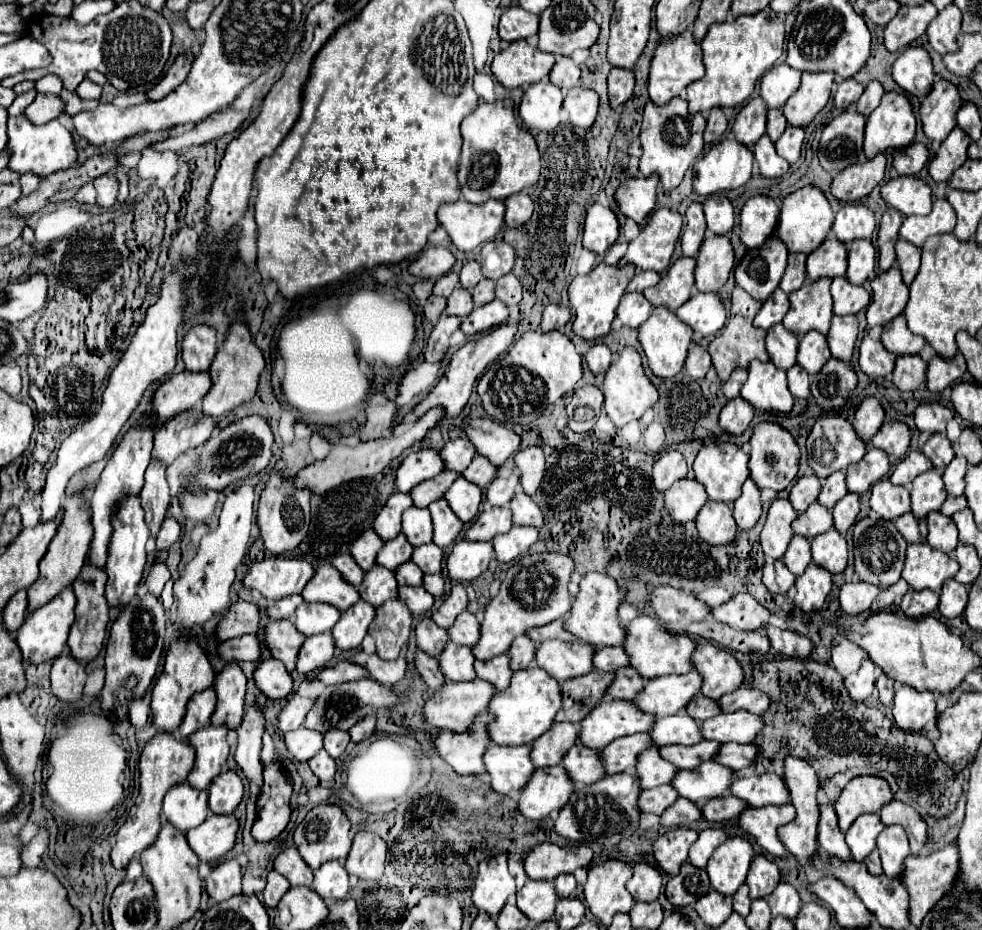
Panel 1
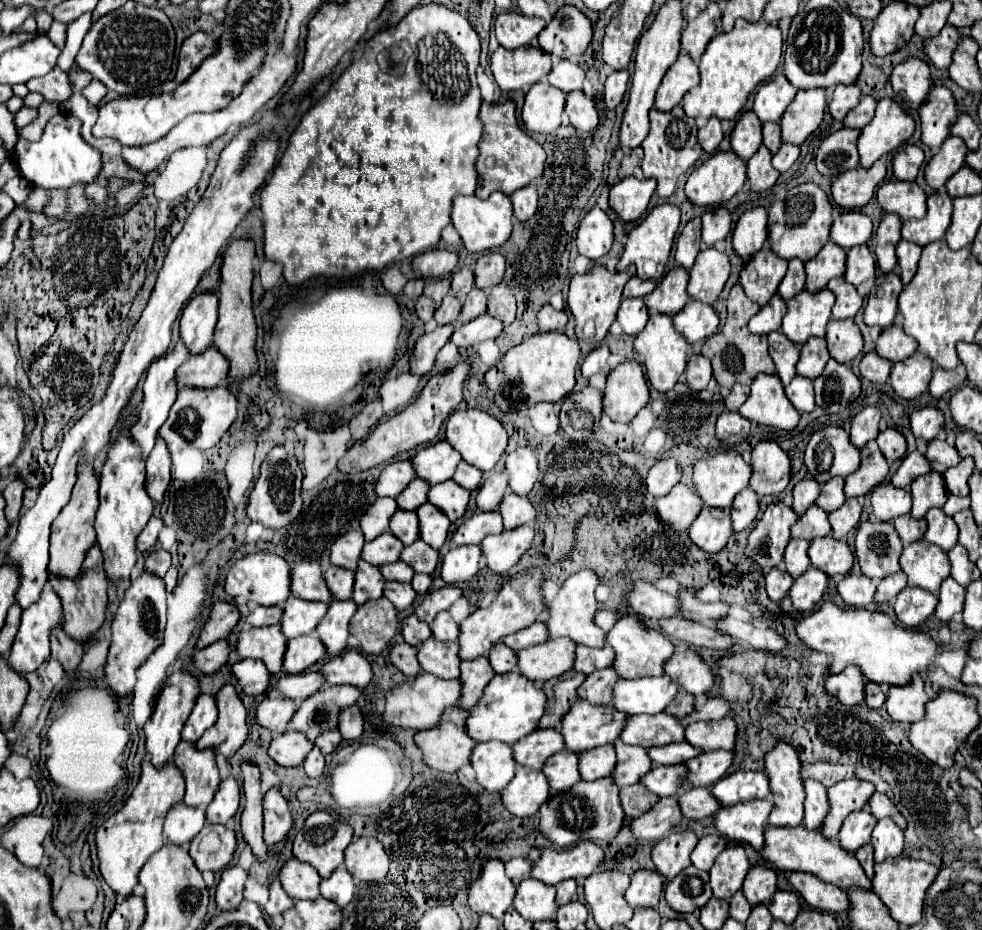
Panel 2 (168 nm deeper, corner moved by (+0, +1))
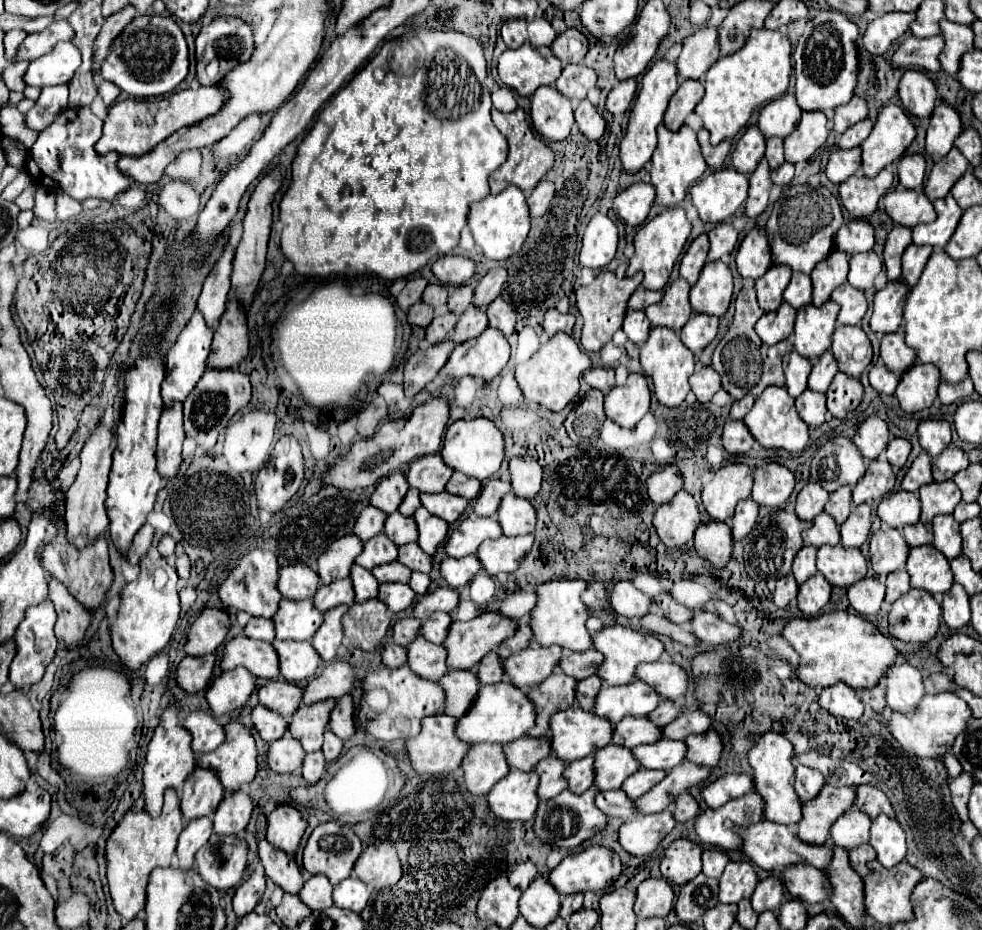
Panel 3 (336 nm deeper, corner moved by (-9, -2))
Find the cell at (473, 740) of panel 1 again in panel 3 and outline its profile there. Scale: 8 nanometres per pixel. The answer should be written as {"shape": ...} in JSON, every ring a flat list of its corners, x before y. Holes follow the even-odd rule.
{"shape":[[437,713,433,717,421,719,421,733,417,737,405,741,411,767,419,775,441,775,441,773,455,771,461,767,461,759,465,757,469,745,465,745,465,741,457,739,455,725,457,725,455,717,449,717,445,713]]}

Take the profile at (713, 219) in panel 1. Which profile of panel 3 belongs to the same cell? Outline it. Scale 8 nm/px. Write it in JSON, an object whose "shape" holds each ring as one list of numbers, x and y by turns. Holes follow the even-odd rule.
{"shape":[[719,223,711,233,709,233,709,261,719,261,723,255,729,255,735,245,737,245,737,229,731,223]]}

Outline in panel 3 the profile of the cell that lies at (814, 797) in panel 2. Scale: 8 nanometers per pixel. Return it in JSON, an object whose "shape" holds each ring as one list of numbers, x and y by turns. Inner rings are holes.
{"shape":[[797,765,795,777,793,777,793,787,795,787,795,793,803,801,813,799,821,791,823,785,825,785,825,779,821,777,821,773,817,773,815,769,809,769,805,765]]}

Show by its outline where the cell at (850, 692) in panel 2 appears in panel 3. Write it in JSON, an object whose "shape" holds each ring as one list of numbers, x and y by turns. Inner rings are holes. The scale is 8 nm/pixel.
{"shape":[[843,683,821,689,817,701,833,717,859,719,863,715,863,703,855,695,855,689,851,689,849,685,843,685]]}

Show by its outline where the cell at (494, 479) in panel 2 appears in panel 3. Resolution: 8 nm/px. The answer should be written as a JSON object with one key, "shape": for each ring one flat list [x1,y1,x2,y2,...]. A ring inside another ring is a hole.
{"shape":[[489,479,485,481,481,493,475,499,475,515,479,517,495,517,499,501,505,493,511,491,511,483,509,481,501,481,501,479]]}

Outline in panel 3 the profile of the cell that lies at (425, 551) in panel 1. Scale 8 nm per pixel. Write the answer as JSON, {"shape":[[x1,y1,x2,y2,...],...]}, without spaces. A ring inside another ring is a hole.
{"shape":[[407,543,399,547,399,557,397,557,403,565,407,565,411,571,421,571,421,573,429,573,431,571,431,555,423,553,419,549,417,543]]}

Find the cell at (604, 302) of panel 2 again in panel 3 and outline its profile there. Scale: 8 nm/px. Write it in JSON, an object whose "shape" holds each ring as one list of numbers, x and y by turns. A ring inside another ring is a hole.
{"shape":[[603,271,595,277,595,281,591,285,579,287,575,291,577,295,577,309,583,317,583,331,581,331,581,345,585,351,599,351,605,343,611,341,613,333,621,327,623,317,627,313,627,301,633,295,633,291,641,285,641,273,633,275,633,277,623,277,617,279,613,273]]}

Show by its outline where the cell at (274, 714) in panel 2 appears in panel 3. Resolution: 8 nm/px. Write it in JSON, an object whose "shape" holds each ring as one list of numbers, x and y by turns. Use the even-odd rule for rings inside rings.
{"shape":[[257,705,253,709,251,719,253,719,253,725,265,743,277,741,287,733,287,719,273,713,271,709,265,709,263,705]]}

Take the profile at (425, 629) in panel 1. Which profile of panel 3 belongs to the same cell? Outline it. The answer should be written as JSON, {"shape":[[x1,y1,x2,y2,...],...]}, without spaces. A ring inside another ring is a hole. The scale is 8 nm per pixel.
{"shape":[[415,617,399,619,393,625,393,641,401,647,407,647,419,635,419,627,421,627,421,621,417,621]]}

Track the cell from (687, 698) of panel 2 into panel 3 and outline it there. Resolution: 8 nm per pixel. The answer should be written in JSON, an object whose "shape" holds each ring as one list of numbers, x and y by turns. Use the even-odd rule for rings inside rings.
{"shape":[[661,701,661,705,657,705,657,709,653,709,653,713,649,713,649,719,657,727,665,727,667,723,671,723,679,715,679,711,681,709,673,701]]}

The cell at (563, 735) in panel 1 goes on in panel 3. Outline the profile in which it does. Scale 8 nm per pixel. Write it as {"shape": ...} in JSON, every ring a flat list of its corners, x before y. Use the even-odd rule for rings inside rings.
{"shape":[[521,737,521,741,513,741,503,745,505,757,511,769,519,771,533,771,535,763,545,759,551,753,551,739,549,737]]}

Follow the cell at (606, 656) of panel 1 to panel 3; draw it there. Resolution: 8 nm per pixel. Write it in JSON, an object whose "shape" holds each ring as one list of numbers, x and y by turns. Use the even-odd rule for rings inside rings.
{"shape":[[595,649,583,653,565,653,559,661,561,671,573,679,585,679,595,675,599,665,601,665,601,653,597,653]]}

